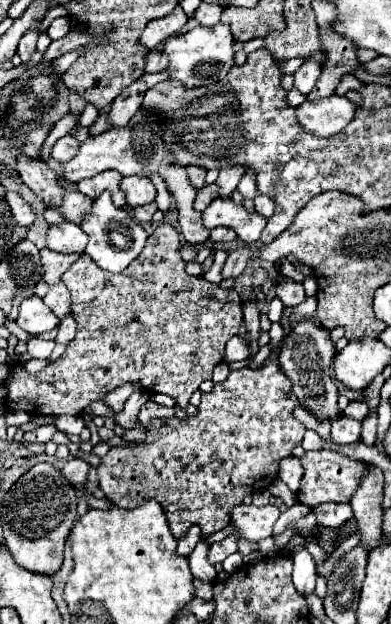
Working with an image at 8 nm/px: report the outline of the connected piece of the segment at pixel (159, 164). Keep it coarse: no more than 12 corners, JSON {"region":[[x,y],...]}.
{"region":[[157,110],[91,136],[63,180],[117,170],[165,180],[185,242],[207,242],[197,188],[165,148]]}

